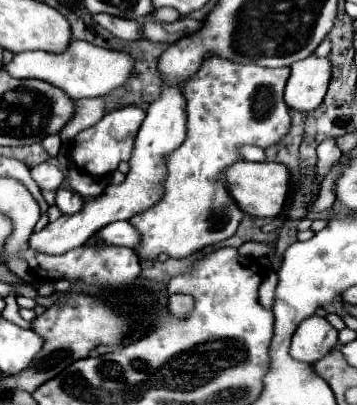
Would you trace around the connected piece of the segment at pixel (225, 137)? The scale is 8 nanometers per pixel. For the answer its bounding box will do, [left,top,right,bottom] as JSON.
[129,57,289,259]

